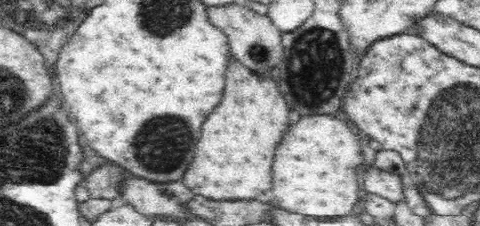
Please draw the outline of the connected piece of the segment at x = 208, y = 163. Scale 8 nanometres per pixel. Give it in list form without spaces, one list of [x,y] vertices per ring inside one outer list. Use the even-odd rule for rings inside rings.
[[[232,54],[227,60],[224,96],[202,124],[194,164],[182,182],[193,193],[210,199],[254,199],[272,186],[274,148],[288,128],[290,107],[269,72],[254,71]]]

